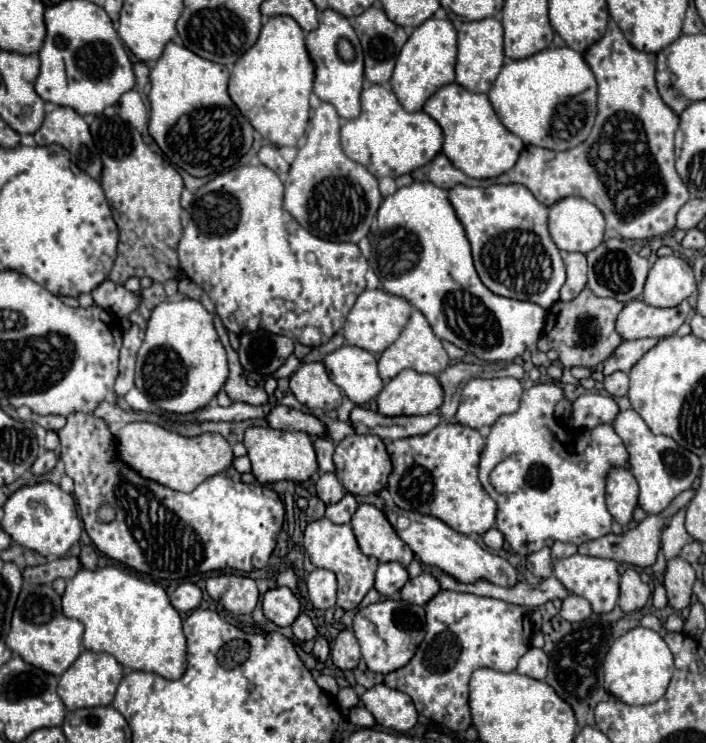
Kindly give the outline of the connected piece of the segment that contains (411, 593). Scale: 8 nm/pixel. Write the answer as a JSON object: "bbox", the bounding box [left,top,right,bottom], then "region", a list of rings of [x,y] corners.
{"bbox":[400,571,440,605],"region":[[[424,571],[422,575],[410,579],[400,593],[402,593],[402,599],[408,603],[426,605],[438,591],[440,591],[440,583],[436,581],[436,577],[430,571]]]}

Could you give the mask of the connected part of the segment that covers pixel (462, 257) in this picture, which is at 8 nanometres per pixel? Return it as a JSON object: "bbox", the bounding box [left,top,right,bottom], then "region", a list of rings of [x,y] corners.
{"bbox":[370,181,546,361],"region":[[[416,181],[384,197],[378,209],[378,231],[372,233],[370,245],[370,267],[382,281],[384,289],[392,295],[408,299],[418,311],[422,311],[432,331],[440,339],[454,343],[466,353],[474,353],[482,361],[514,361],[538,341],[540,331],[544,327],[546,311],[536,303],[500,297],[480,281],[472,263],[472,253],[468,237],[464,233],[464,225],[460,225],[460,219],[456,217],[456,211],[448,201],[448,191],[432,183]]]}

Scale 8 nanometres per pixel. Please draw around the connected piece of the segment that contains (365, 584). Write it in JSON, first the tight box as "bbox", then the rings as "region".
{"bbox":[304,519,378,611],"region":[[[328,519],[312,521],[304,531],[304,547],[310,561],[316,567],[324,567],[336,573],[338,577],[338,607],[344,611],[356,611],[364,595],[374,587],[374,573],[378,567],[378,559],[364,555],[356,543],[350,525],[336,525]]]}

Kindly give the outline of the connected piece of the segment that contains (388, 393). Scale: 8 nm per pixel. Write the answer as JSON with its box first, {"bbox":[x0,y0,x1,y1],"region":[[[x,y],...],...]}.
{"bbox":[376,369,444,415],"region":[[[414,369],[400,371],[384,385],[376,397],[382,415],[424,415],[434,413],[444,403],[444,391],[436,375],[416,373]]]}

